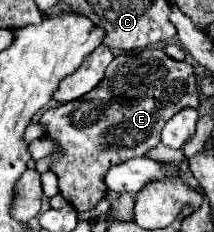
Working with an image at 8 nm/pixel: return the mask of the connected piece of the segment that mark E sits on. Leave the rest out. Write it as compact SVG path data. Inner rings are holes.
M144 49L136 55L116 55L112 63L106 67L104 79L90 91L76 101L58 105L48 109L40 117L40 125L46 127L46 137L56 141L58 149L62 151L60 161L50 163L50 171L58 177L60 195L74 205L76 211L88 211L98 205L98 201L106 195L106 185L102 181L104 173L126 159L142 157L148 149L160 143L160 131L166 121L182 111L184 107L198 109L198 85L194 67L186 61L174 61L162 49Z

